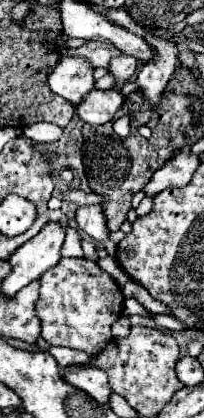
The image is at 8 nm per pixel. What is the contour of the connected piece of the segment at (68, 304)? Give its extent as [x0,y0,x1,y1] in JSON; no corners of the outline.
[36,257,124,357]

